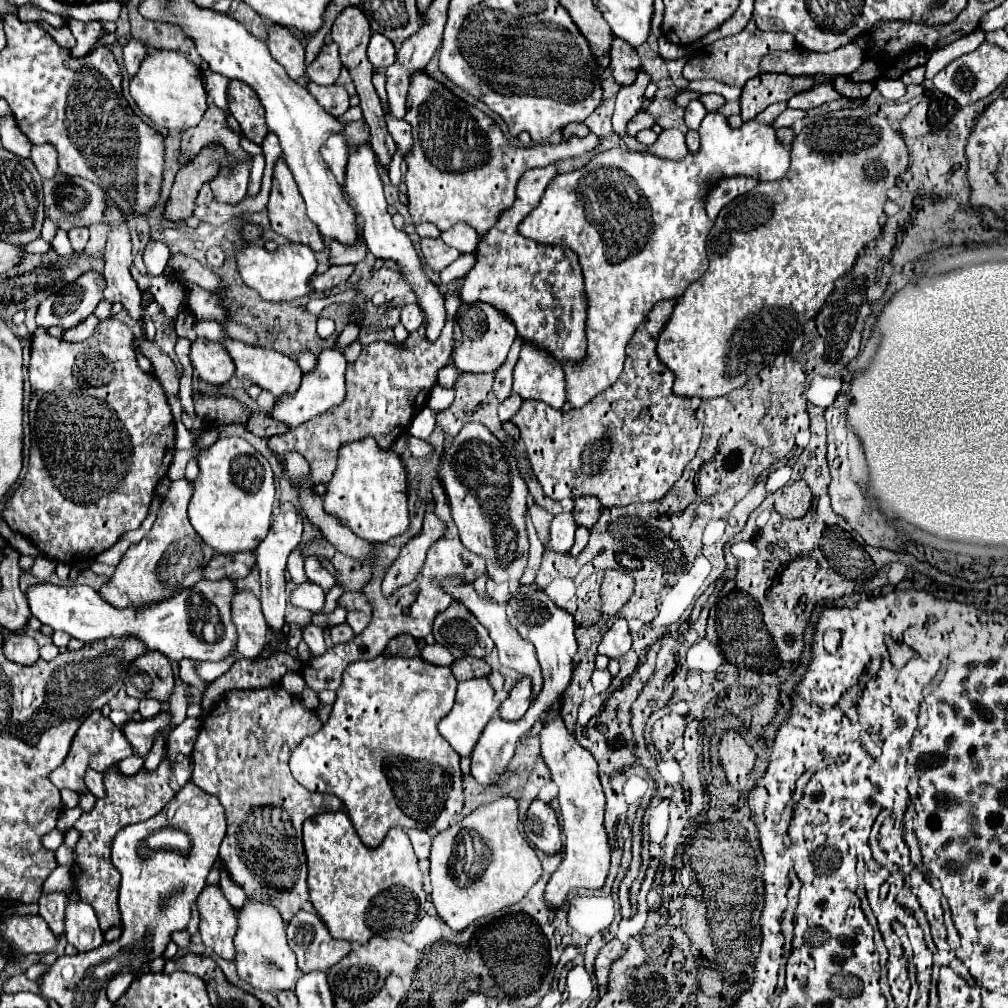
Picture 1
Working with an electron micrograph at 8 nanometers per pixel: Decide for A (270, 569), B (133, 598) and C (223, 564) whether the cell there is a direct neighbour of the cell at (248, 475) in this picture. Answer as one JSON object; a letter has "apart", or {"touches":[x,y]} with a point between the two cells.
{"A":{"touches":[267,532]},"B":{"touches":[193,526]},"C":{"touches":[235,552]}}

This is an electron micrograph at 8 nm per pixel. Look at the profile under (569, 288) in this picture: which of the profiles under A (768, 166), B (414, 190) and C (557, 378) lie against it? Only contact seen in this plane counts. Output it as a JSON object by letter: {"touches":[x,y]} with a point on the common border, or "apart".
{"A":{"touches":[569,249]},"B":{"touches":[514,195]},"C":{"touches":[546,352]}}

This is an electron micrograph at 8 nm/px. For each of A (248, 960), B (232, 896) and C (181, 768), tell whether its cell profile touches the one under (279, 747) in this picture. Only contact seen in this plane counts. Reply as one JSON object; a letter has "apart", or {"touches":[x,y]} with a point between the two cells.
{"A":{"touches":[271,905]},"B":{"touches":[233,881]},"C":{"touches":[191,772]}}

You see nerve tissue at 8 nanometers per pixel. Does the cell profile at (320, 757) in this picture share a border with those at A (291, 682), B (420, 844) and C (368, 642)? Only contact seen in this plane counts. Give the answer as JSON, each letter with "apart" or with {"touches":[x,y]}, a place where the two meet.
{"A":"apart","B":{"touches":[417,828]},"C":{"touches":[352,663]}}

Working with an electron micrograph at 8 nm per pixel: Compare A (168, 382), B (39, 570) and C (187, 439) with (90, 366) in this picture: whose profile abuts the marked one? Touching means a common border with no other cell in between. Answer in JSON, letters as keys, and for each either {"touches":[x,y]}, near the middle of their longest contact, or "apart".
{"A":{"touches":[160,384]},"B":{"touches":[48,557]},"C":{"touches":[174,436]}}

